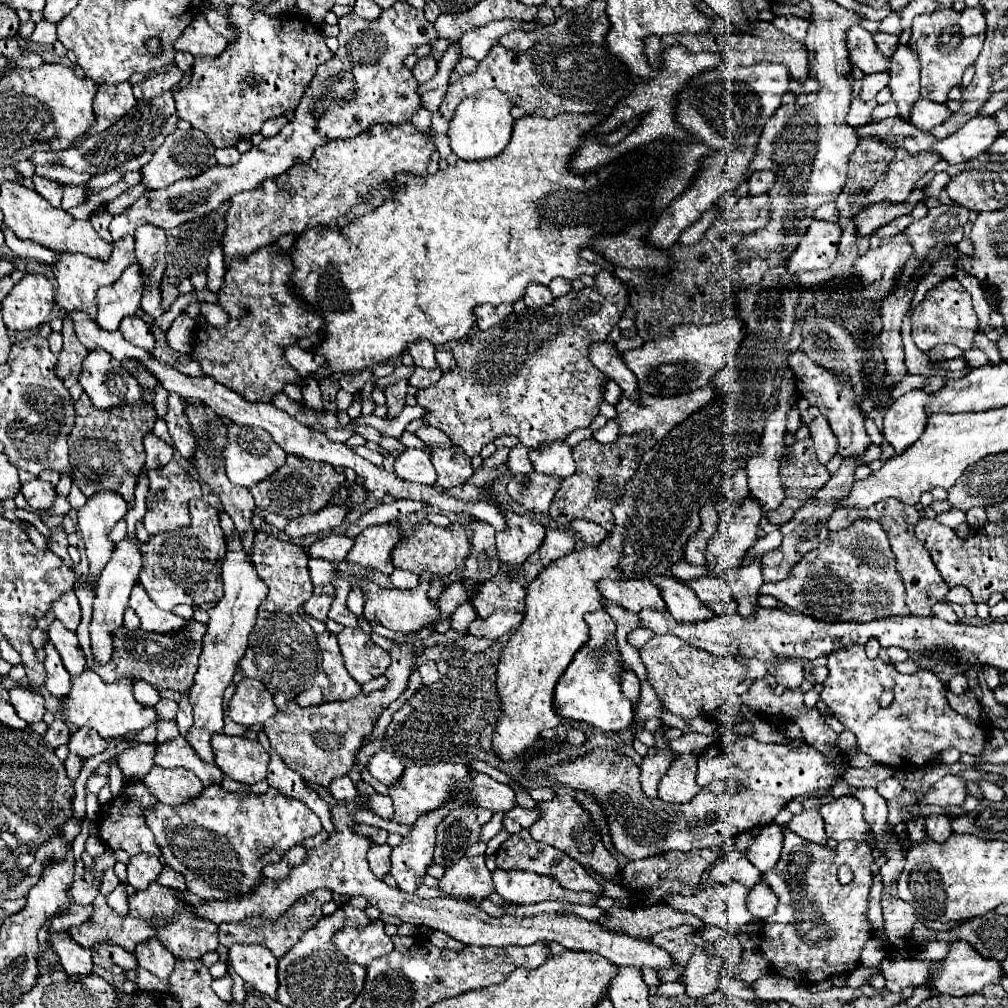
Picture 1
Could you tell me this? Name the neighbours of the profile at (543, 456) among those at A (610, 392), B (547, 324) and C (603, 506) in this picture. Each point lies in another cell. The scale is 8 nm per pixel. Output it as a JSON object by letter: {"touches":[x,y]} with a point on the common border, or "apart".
{"A":"apart","B":{"touches":[547,443]},"C":{"touches":[574,464]}}

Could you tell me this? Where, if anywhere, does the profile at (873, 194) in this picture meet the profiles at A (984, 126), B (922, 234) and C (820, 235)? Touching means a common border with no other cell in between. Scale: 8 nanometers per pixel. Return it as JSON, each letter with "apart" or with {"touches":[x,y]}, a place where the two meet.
{"A":{"touches":[935,152]},"B":"apart","C":"apart"}

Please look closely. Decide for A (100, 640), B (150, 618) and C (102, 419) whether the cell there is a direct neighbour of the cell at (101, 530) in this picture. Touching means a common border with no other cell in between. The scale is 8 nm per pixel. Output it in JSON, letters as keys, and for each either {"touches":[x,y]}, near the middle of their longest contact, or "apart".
{"A":{"touches":[105,565]},"B":"apart","C":{"touches":[110,490]}}

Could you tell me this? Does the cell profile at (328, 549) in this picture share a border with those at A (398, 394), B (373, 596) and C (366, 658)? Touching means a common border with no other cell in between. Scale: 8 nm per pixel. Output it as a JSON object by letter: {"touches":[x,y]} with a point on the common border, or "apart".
{"A":"apart","B":"apart","C":"apart"}

